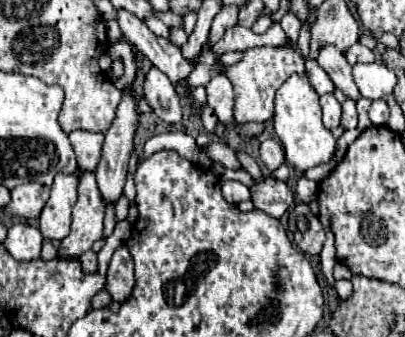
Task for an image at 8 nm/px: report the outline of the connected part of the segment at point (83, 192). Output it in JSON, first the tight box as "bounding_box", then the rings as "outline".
{"bounding_box":[58,171,104,257],"outline":[[[92,171],[78,173],[78,201],[72,211],[72,231],[58,249],[60,257],[72,255],[80,257],[84,251],[90,251],[92,243],[102,239],[102,221],[104,221],[104,199],[98,191],[96,177]]]}

